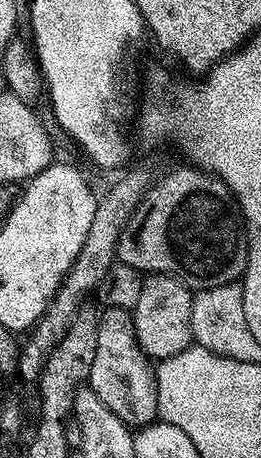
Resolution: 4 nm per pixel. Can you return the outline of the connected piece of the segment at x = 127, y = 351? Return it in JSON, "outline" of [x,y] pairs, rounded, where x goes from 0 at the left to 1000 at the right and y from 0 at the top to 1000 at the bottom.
{"outline":[[[410,672],[391,681],[372,694],[372,769],[356,777],[341,847],[483,930],[552,934],[609,913],[594,799],[533,758],[506,679]]]}

